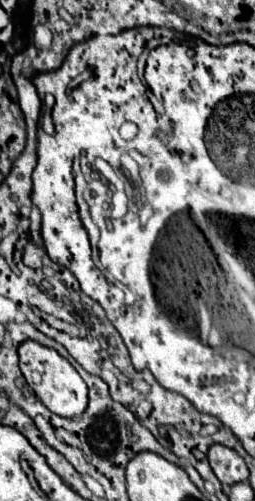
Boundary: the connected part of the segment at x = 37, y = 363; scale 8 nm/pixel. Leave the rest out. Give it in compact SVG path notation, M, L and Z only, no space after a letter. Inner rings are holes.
M27 340L19 348L19 366L27 384L53 414L59 414L63 418L75 418L87 410L87 384L83 382L79 372L55 350L45 348L33 340Z

